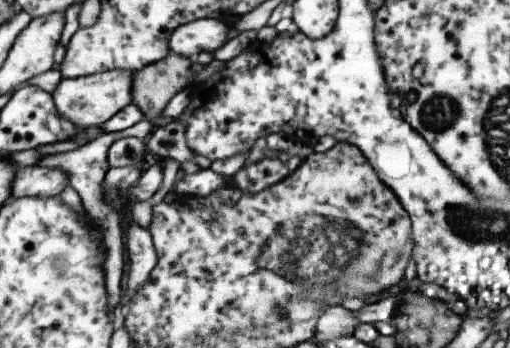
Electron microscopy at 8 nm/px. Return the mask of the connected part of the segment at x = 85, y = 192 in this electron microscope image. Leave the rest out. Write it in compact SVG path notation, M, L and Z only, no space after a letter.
M144 118L140 119L131 127L122 129L121 131L112 131L103 133L94 138L91 142L83 146L63 153L55 153L53 155L43 156L36 165L48 168L59 168L64 172L69 180L69 185L77 192L85 214L91 219L91 222L99 227L101 234L101 242L105 247L105 259L101 269L103 270L103 283L105 293L107 294L107 308L112 311L119 304L120 300L120 280L122 280L122 268L124 268L124 260L122 260L122 226L120 226L120 217L117 212L103 201L100 185L103 182L104 175L107 173L109 166L106 162L107 148L122 137L136 137L138 140L143 140L152 132L155 125Z

